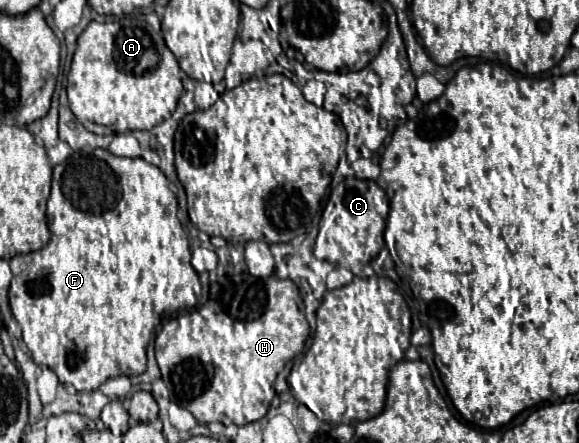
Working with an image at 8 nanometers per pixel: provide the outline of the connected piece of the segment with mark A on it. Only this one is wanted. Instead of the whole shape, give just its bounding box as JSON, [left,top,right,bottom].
[68,16,184,135]

